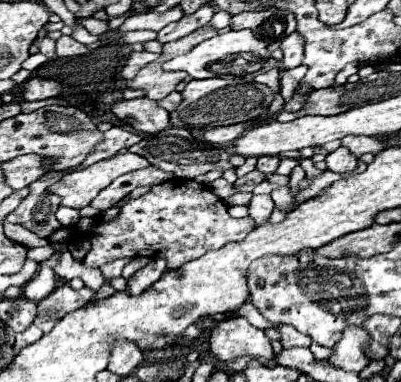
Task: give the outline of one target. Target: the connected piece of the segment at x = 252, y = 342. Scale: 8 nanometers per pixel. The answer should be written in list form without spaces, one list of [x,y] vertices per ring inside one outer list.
[[[232,317],[216,323],[210,331],[210,349],[220,361],[230,361],[242,355],[266,361],[274,355],[266,333],[250,325],[244,317]]]

